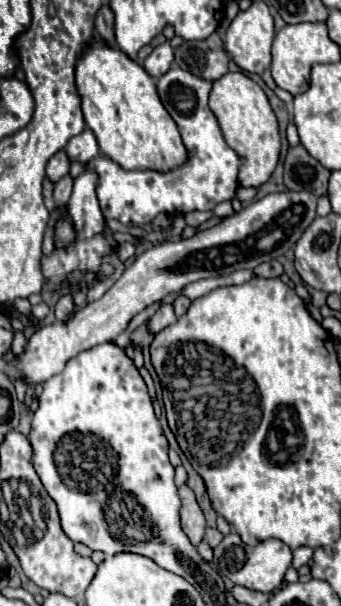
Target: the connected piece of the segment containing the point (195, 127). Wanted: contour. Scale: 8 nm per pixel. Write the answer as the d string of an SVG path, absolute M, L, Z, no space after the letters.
M170 68L158 80L158 96L164 108L170 110L170 116L176 122L182 142L188 150L188 158L182 166L168 172L124 170L104 154L86 162L84 168L98 174L96 194L104 218L116 218L126 226L144 226L150 224L158 214L184 216L194 210L214 210L216 204L232 200L236 196L236 178L242 158L226 144L222 136L218 120L208 106L210 90L210 82L204 82L190 72L184 72L182 68Z

